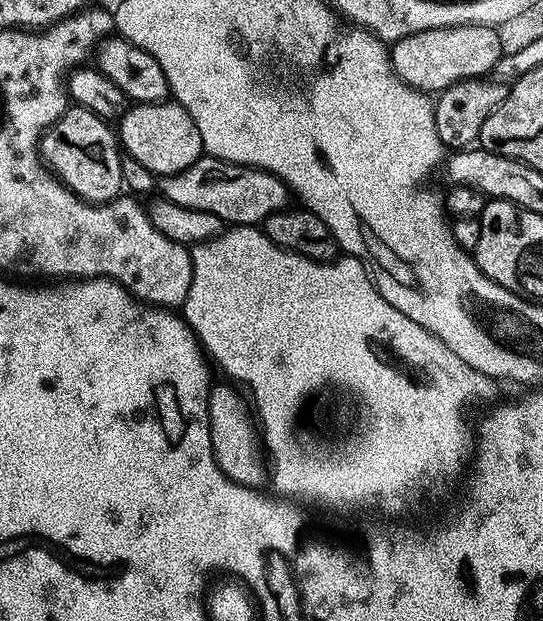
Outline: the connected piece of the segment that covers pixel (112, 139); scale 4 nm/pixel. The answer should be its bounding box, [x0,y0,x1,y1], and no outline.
[40,106,126,204]

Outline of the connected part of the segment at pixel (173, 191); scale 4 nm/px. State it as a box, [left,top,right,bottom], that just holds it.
[154,156,290,226]

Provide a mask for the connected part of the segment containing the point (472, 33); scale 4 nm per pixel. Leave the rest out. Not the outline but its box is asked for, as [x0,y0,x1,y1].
[390,24,501,94]

